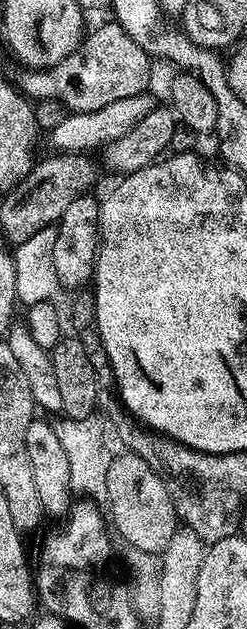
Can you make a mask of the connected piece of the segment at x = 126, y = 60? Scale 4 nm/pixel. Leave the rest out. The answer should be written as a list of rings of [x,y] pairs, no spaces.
[[[109,23],[100,25],[95,32],[87,31],[82,45],[64,62],[47,70],[27,71],[25,95],[39,101],[59,99],[71,113],[96,111],[122,98],[143,95],[150,84],[152,58],[121,26]]]

